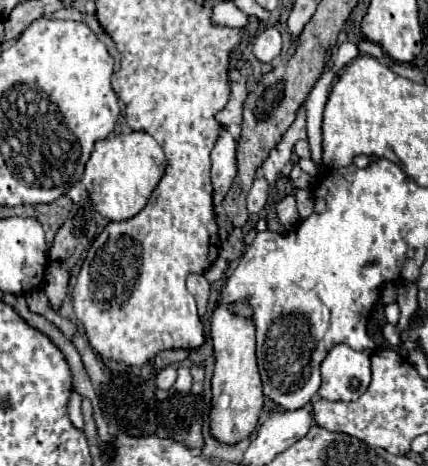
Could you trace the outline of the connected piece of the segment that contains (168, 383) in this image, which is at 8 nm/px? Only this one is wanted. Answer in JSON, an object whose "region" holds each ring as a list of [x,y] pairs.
{"region":[[[169,365],[169,367],[165,367],[165,369],[161,369],[161,371],[157,373],[155,385],[157,385],[159,389],[171,389],[173,383],[175,383],[175,379],[177,379],[177,369]]]}

